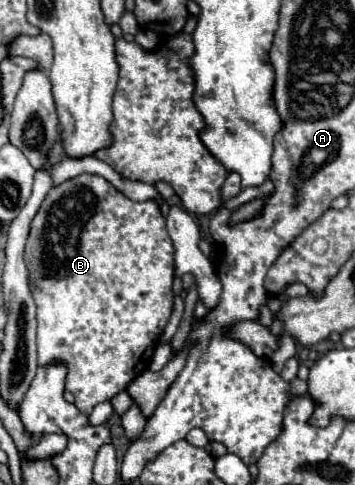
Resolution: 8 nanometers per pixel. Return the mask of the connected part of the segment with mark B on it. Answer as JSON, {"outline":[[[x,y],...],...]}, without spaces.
{"outline":[[[79,174],[59,186],[53,186],[49,194],[45,196],[37,216],[31,222],[31,232],[25,248],[25,264],[29,270],[29,278],[33,284],[31,292],[37,304],[37,354],[39,354],[39,364],[53,364],[53,362],[63,362],[67,366],[67,390],[75,396],[75,406],[83,414],[91,414],[91,410],[105,400],[111,400],[115,394],[123,392],[133,378],[137,378],[141,372],[149,368],[151,356],[155,346],[159,344],[161,332],[167,326],[167,320],[173,310],[173,244],[165,228],[165,218],[157,202],[147,200],[147,202],[133,202],[129,200],[123,192],[119,192],[111,182],[107,182],[103,176],[93,176],[93,174]]]}

